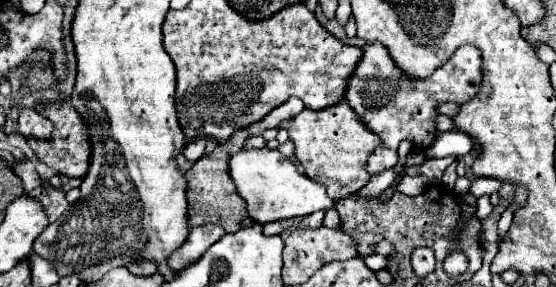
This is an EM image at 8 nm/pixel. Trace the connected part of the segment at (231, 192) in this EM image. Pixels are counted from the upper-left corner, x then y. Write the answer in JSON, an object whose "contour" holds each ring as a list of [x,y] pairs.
{"contour":[[[239,130],[235,136],[231,136],[231,140],[219,144],[211,154],[199,158],[185,172],[187,204],[189,204],[187,222],[189,222],[189,226],[201,226],[201,224],[211,222],[211,224],[223,226],[225,232],[237,232],[239,230],[241,220],[247,218],[247,208],[245,208],[245,200],[241,200],[241,196],[237,194],[237,188],[229,176],[229,158],[243,148],[243,144],[249,136],[251,134],[247,130]]]}

